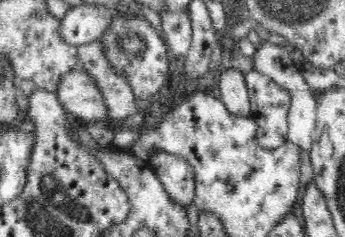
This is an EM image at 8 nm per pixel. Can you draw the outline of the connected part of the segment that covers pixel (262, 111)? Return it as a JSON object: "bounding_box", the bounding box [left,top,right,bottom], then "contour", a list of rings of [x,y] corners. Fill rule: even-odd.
{"bounding_box":[244,70,291,148],"contour":[[[256,70],[244,74],[244,78],[250,98],[249,116],[258,124],[258,144],[264,148],[278,148],[287,140],[291,95]]]}

